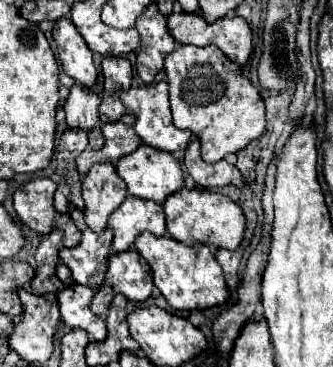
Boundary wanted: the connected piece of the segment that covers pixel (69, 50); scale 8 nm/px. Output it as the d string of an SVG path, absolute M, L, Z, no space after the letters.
M61 18L55 22L53 38L57 42L57 52L61 66L67 76L79 82L85 88L91 88L97 82L97 68L93 66L93 52L85 46L81 34L69 18Z

